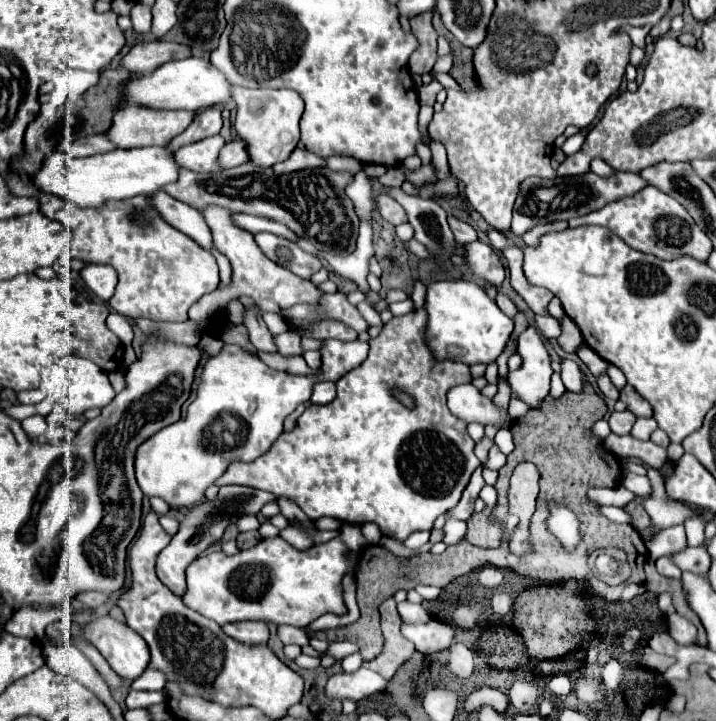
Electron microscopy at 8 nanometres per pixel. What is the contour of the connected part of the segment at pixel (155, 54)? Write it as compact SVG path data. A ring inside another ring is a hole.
M145 41L137 43L119 63L121 69L133 75L147 75L173 59L185 59L191 51L185 45L171 43L171 41Z

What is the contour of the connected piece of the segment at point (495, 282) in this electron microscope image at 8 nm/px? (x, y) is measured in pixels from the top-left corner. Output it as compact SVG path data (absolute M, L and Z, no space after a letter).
M473 241L463 245L463 253L469 269L477 279L483 279L493 287L501 287L501 283L505 281L505 267L501 259L495 255L495 251L491 249L491 245Z

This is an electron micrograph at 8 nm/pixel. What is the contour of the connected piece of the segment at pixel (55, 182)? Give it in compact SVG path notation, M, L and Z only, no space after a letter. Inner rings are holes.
M141 147L141 149L115 149L101 155L91 155L83 159L73 159L63 151L55 151L45 157L41 169L31 177L33 187L41 193L57 195L65 201L75 203L77 207L99 209L107 201L115 199L131 199L135 195L151 195L159 191L163 185L173 183L177 179L179 165L163 147Z

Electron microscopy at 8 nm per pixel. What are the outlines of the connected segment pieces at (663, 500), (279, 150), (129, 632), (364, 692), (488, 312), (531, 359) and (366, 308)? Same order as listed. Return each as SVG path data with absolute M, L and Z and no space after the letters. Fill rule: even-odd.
M649 468L647 477L653 492L649 499L643 501L643 507L651 517L651 531L655 531L655 529L661 531L665 527L683 523L689 515L689 507L685 503L669 499L669 495L665 495L665 483L663 483L663 479L659 479L661 477L659 470Z
M239 85L231 87L231 97L239 109L235 115L235 131L247 145L249 161L257 167L273 167L285 161L300 141L303 99L291 89L247 89Z
M111 615L83 625L81 635L97 647L111 669L125 679L137 679L149 663L149 649L141 635Z
M361 667L353 675L349 673L333 675L325 685L325 695L333 701L347 701L347 699L359 701L361 697L369 697L373 693L383 691L385 685L387 685L387 679Z
M465 279L431 281L427 285L425 311L425 345L437 361L451 359L465 365L487 365L499 357L513 331L513 321L495 305L495 301L491 301L477 283Z
M527 327L519 335L517 351L523 357L523 365L517 371L509 371L509 387L529 409L539 409L541 401L549 395L549 379L553 369L549 365L551 357L535 327Z
M361 301L359 305L357 305L357 309L359 309L359 313L363 315L363 319L369 323L369 325L377 325L377 327L383 327L383 321L381 321L381 317L379 317L379 313L367 303L367 301Z

